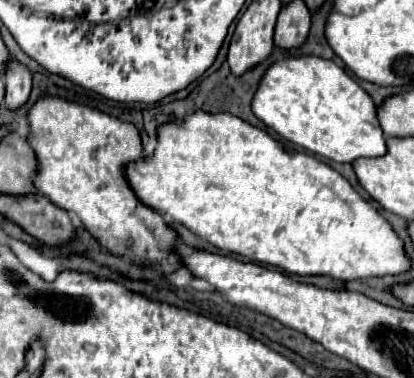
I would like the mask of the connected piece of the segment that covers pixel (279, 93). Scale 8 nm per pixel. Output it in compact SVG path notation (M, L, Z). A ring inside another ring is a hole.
M289 57L271 65L253 97L253 113L283 139L335 163L387 153L387 139L371 95L339 65L321 57Z

